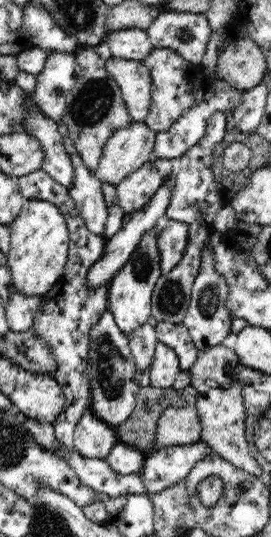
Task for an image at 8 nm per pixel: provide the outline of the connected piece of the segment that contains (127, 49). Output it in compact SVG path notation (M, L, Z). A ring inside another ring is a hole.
M129 28L108 31L105 43L113 57L126 60L143 62L153 51L147 31L142 29Z

